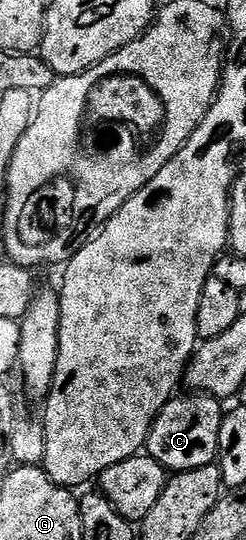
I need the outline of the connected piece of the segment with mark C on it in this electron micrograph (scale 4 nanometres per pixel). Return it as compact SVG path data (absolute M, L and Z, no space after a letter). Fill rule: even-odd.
M213 394L175 395L155 418L154 425L146 435L145 451L156 462L163 464L171 473L196 470L218 459L220 428L224 417L223 401Z

